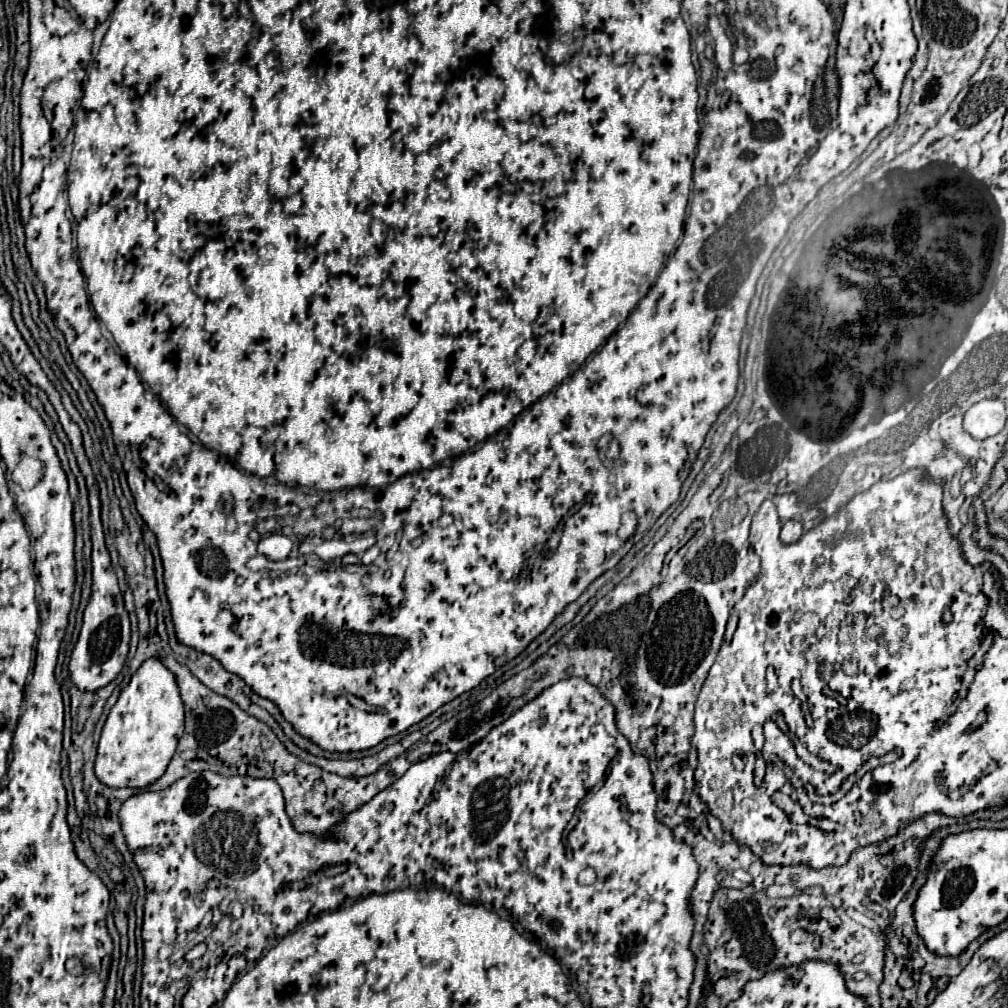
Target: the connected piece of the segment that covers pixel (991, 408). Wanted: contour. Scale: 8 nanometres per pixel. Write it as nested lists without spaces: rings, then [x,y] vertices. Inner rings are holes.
[[[996,399],[978,401],[964,415],[964,425],[980,425],[980,435],[976,435],[978,431],[970,433],[976,439],[986,439],[986,437],[996,435],[1004,427],[1004,421],[1006,421],[1004,403]]]

